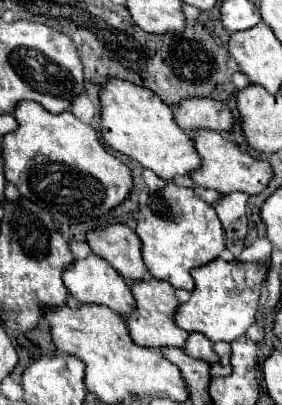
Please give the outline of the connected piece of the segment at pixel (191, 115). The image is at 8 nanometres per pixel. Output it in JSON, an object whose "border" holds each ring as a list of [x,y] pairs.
{"border":[[[185,98],[173,110],[179,128],[207,128],[215,132],[229,132],[233,126],[233,114],[225,102],[213,98]]]}

